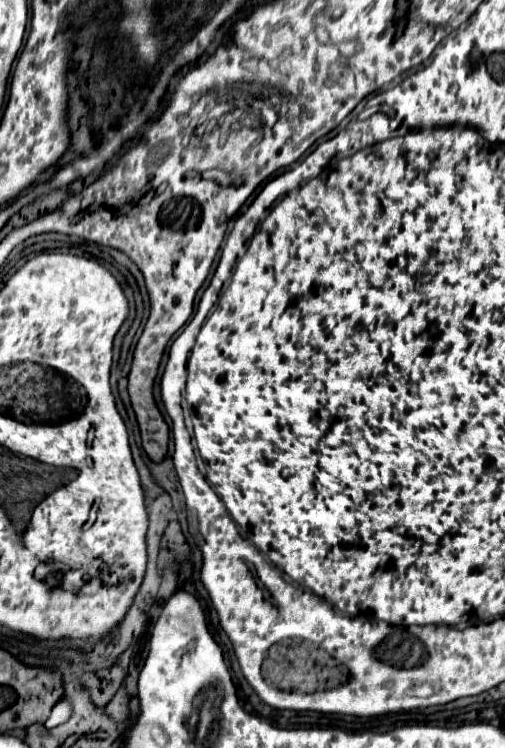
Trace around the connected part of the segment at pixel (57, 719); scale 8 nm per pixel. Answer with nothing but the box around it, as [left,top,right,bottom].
[45,700,71,730]

